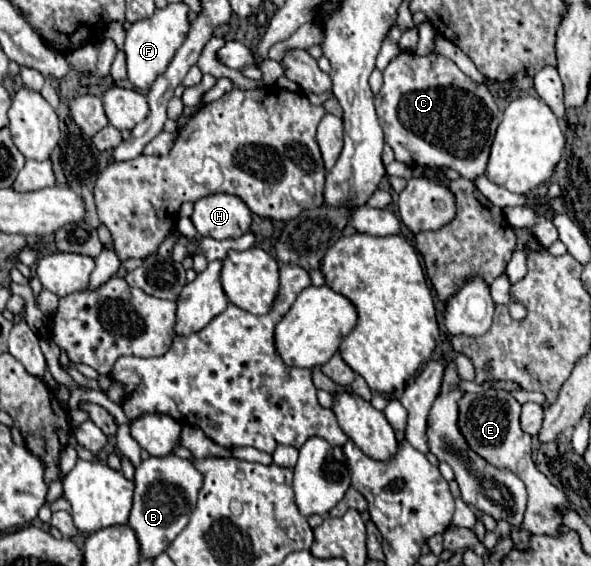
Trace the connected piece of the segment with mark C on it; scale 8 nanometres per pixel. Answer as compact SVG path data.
M401 52L383 70L383 86L379 90L379 96L375 96L375 110L385 132L385 142L395 152L395 160L407 164L409 168L417 164L453 168L467 180L475 180L475 176L485 172L489 148L499 124L499 108L487 86L475 84L471 78L467 78L453 60L437 52L431 52L425 58Z

